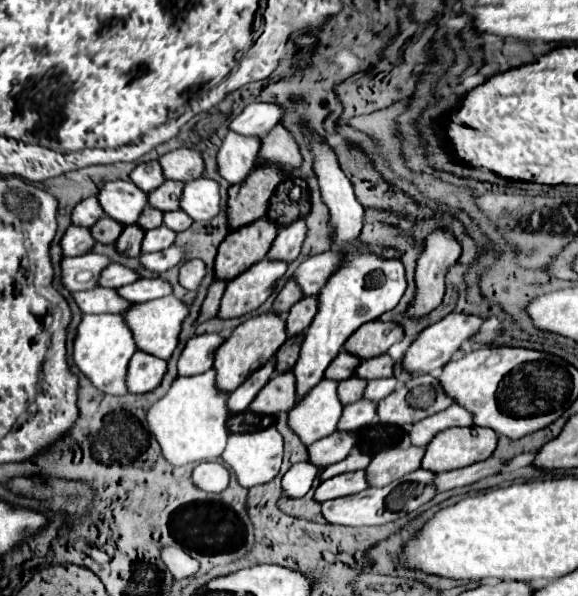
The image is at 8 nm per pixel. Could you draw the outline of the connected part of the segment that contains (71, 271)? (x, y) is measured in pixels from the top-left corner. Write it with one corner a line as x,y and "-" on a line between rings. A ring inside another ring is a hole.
83,254
75,258
61,260
61,284
69,292
77,290
91,290
97,286
99,272
109,264
109,258
99,254

